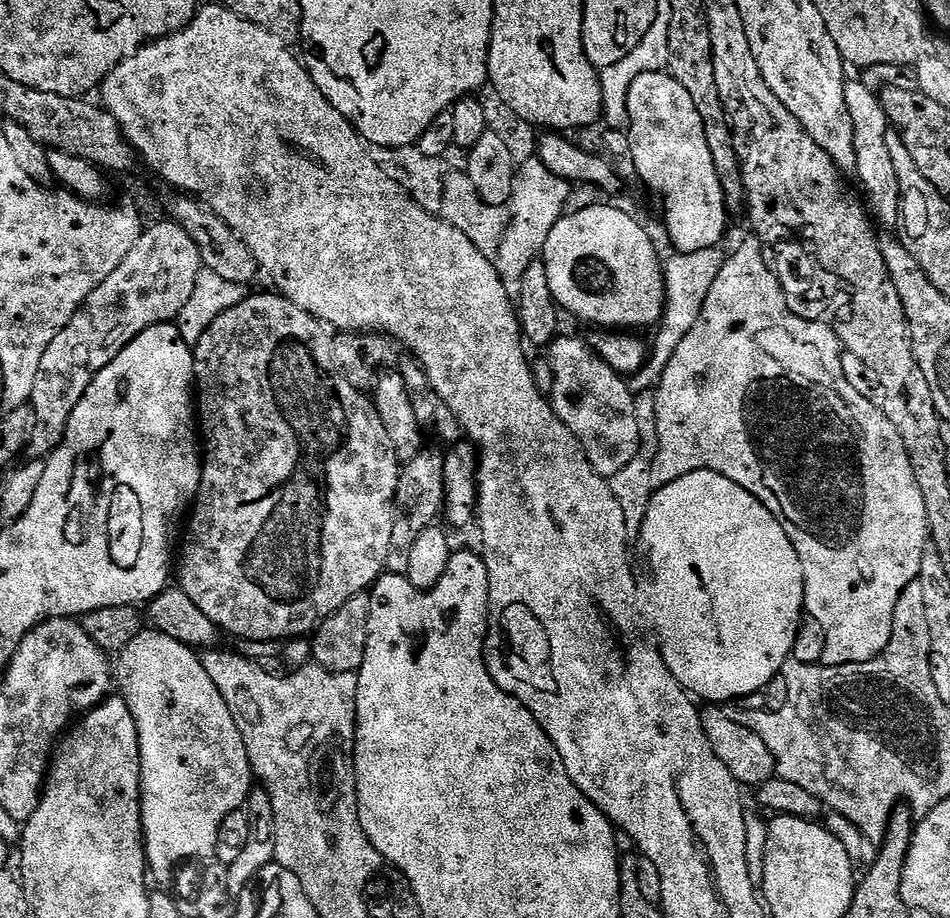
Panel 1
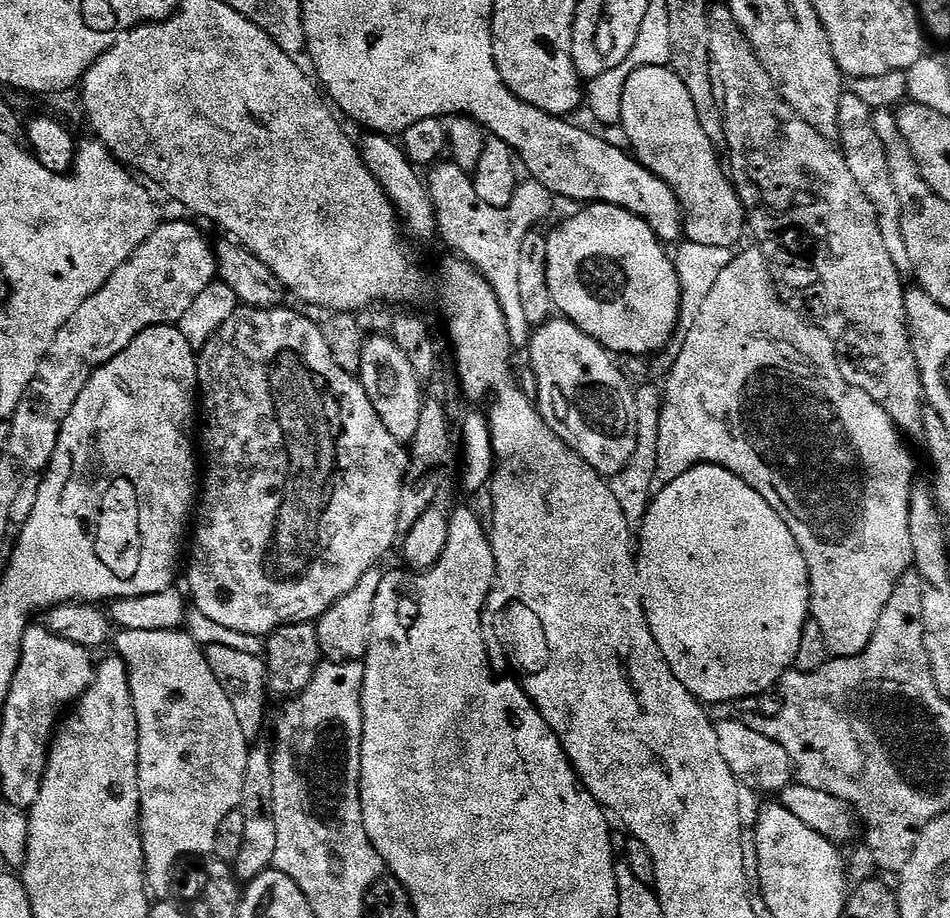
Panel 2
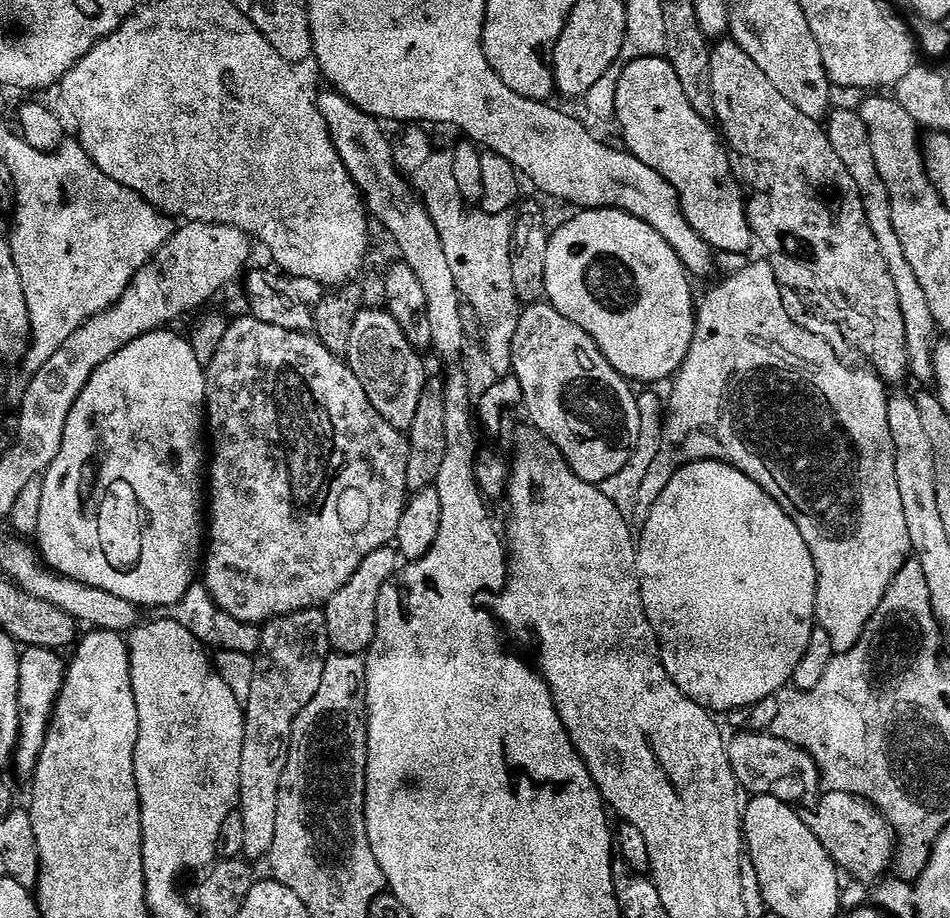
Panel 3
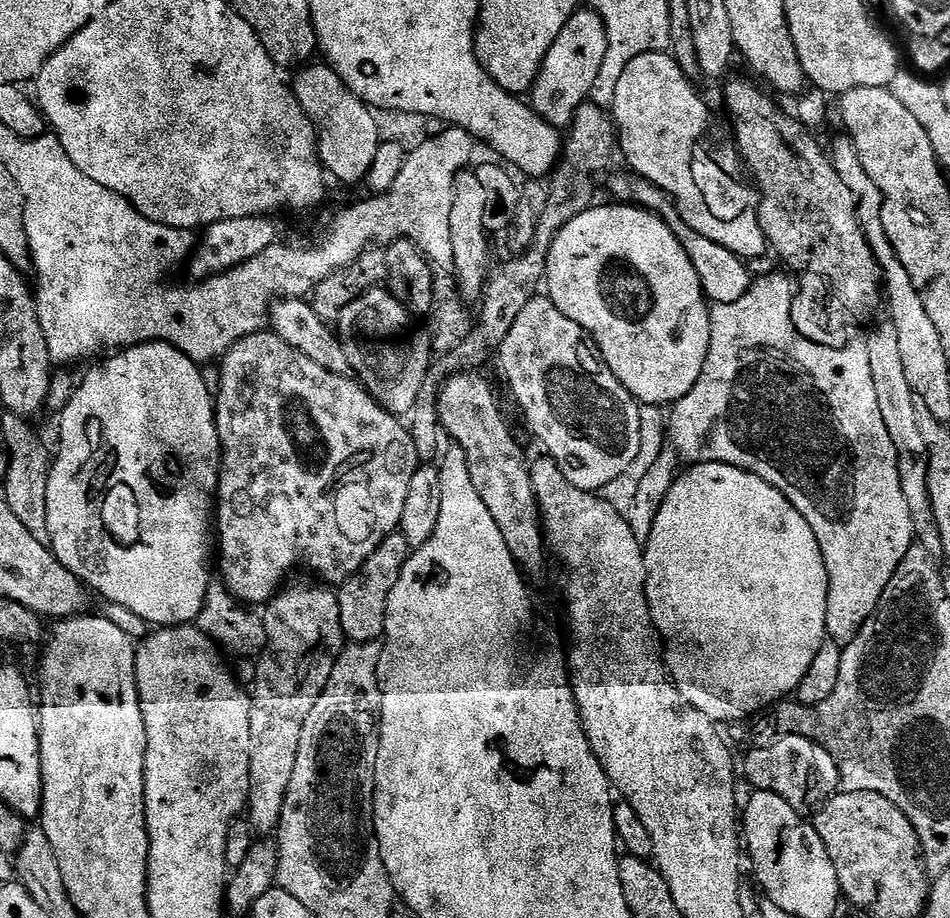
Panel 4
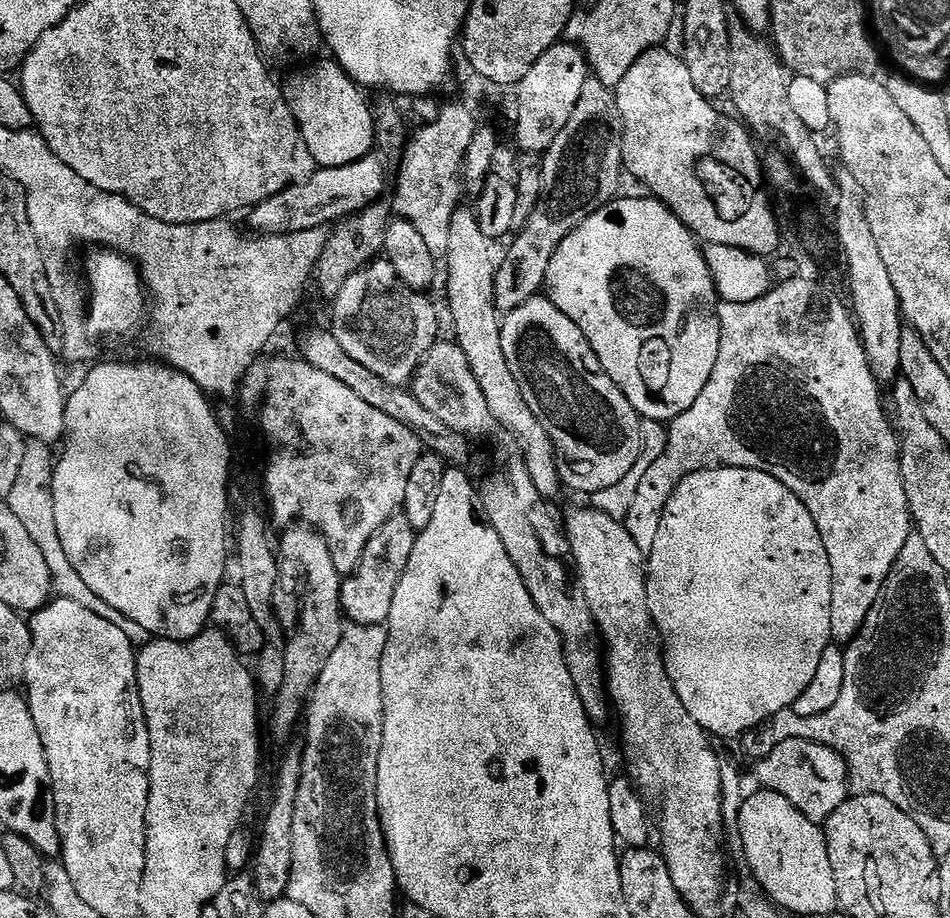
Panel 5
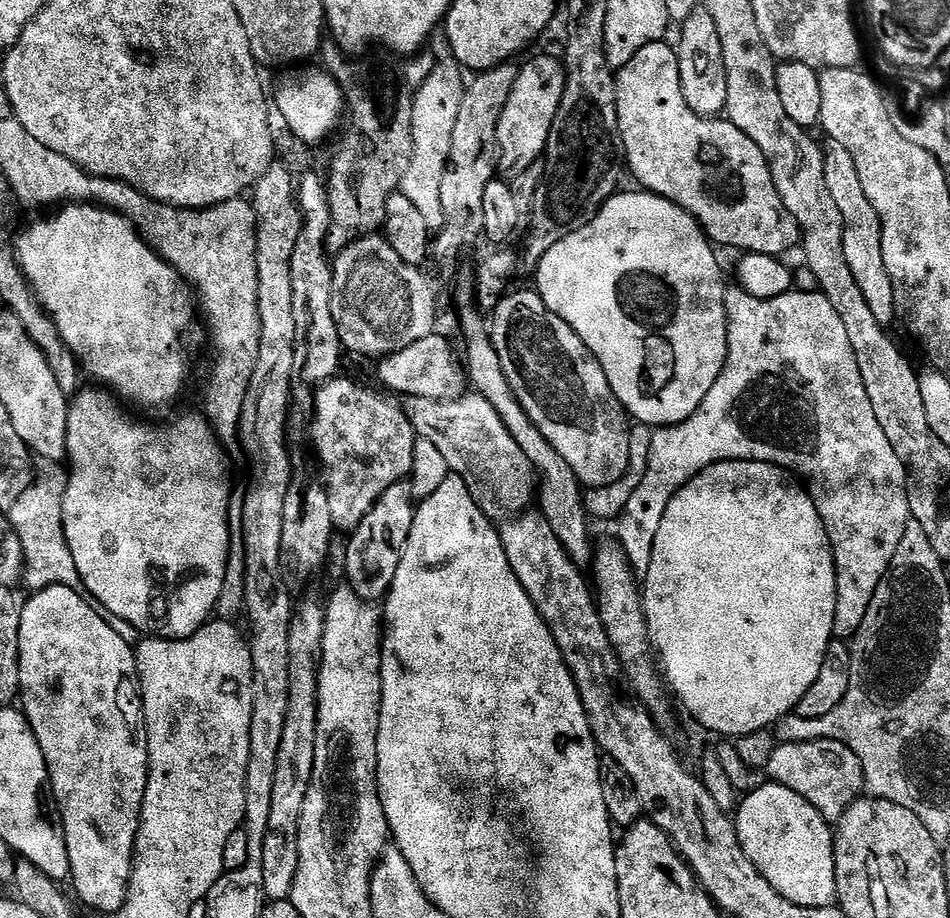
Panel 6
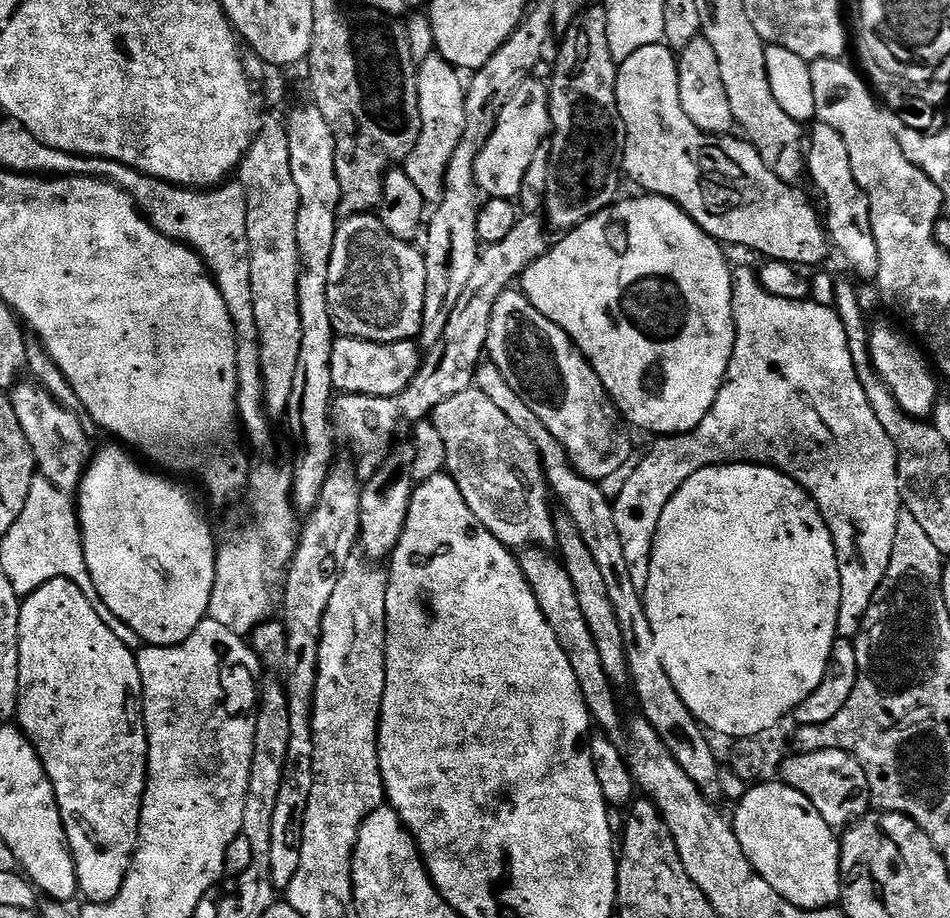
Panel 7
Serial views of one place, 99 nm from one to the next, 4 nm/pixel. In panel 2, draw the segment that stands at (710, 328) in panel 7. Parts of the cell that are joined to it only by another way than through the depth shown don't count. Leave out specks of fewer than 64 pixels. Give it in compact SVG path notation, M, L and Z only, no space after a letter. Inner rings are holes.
M599 202L581 207L577 216L557 226L548 237L548 281L555 311L613 354L648 356L660 352L678 332L680 290L673 257L642 218L624 208Z

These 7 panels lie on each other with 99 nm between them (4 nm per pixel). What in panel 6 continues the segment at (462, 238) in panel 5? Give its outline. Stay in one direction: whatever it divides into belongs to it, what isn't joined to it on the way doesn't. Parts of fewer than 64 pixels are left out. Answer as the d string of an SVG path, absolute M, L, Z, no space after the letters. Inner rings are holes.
M471 279L464 280L457 286L456 304L460 308L464 308L460 312L460 324L464 327L464 348L468 351L467 383L471 387L472 384L476 387L473 388L475 395L481 396L486 402L490 402L490 406L494 406L498 418L502 418L506 430L510 430L514 442L518 442L518 446L522 446L522 454L526 454L526 458L530 460L536 471L540 515L546 518L546 522L550 522L550 530L554 530L558 542L562 542L562 550L566 550L566 554L576 564L576 567L581 570L587 569L594 559L594 543L592 544L592 536L588 533L590 517L584 508L582 485L577 480L574 470L570 470L570 462L566 462L566 458L562 458L562 454L558 454L558 450L554 450L554 446L550 446L550 442L542 434L542 430L538 430L538 426L529 418L526 410L518 402L514 390L506 378L506 370L502 370L502 362L496 353L493 337L490 335L485 321L484 324L480 321L479 314L481 315L481 313L475 307L473 307L474 309L468 308L474 304L474 284Z

